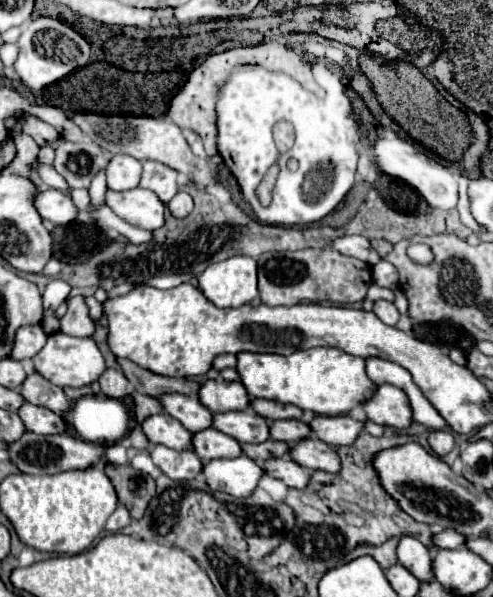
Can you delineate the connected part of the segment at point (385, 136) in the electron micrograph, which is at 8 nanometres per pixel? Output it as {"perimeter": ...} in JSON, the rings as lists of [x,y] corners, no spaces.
{"perimeter":[[[392,130],[382,132],[382,138],[378,138],[372,146],[370,164],[378,174],[386,174],[390,178],[398,178],[398,180],[414,186],[432,208],[440,208],[440,210],[456,208],[458,182],[456,182],[456,176],[450,172],[450,168],[446,164],[440,164],[436,158],[428,156],[426,152],[420,152],[414,142],[400,138],[396,132],[392,132]]]}

